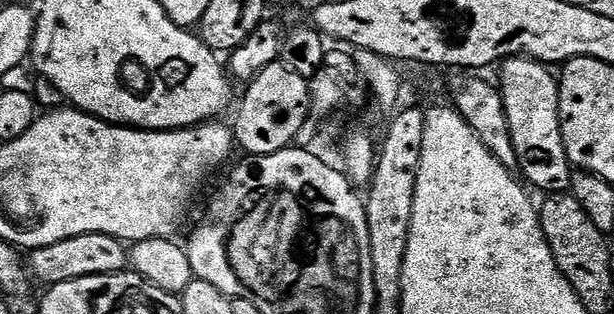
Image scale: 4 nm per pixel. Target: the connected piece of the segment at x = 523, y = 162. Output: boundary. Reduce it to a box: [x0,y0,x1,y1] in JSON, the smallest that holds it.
[498,57,574,195]

